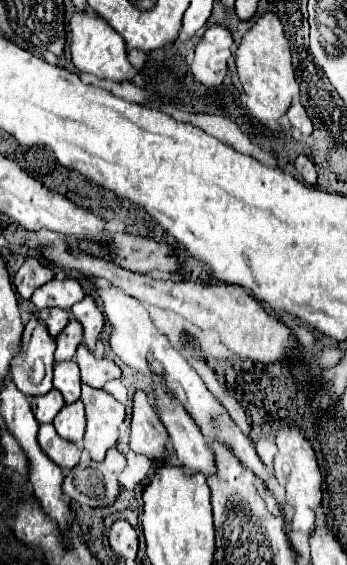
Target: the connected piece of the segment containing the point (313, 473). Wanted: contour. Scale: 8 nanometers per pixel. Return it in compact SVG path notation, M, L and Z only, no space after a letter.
M279 426L275 438L277 438L277 446L279 446L279 454L275 458L277 482L285 488L285 502L295 508L291 528L311 534L311 528L315 524L315 508L321 504L321 472L317 466L315 452L313 452L309 440L295 426Z

